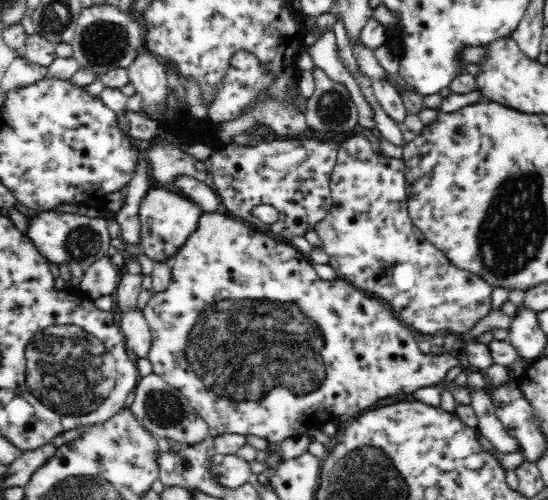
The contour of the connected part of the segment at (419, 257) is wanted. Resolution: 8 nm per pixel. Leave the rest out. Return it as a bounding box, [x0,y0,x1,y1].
[314,133,493,334]

